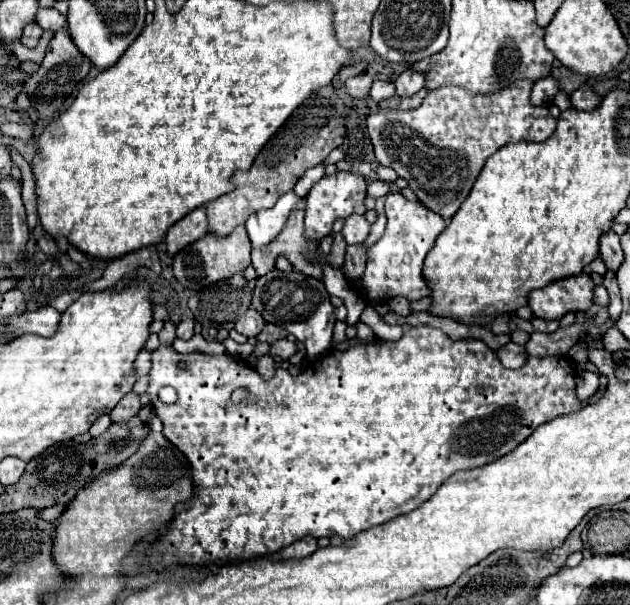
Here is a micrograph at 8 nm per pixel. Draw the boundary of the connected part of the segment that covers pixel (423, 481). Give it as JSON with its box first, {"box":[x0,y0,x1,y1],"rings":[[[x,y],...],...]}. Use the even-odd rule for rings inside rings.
{"box":[147,327,583,569],"rings":[[[413,327],[411,331],[403,333],[399,341],[385,341],[377,345],[355,345],[345,351],[333,349],[323,359],[317,359],[317,363],[309,369],[305,369],[299,375],[291,375],[287,369],[277,367],[275,375],[271,379],[263,379],[257,369],[247,367],[241,359],[231,355],[209,355],[201,351],[193,351],[189,355],[181,355],[173,349],[173,345],[159,345],[151,351],[151,371],[149,371],[149,385],[147,395],[151,399],[151,405],[155,407],[157,417],[163,421],[163,435],[177,445],[177,449],[189,459],[193,467],[193,481],[195,481],[195,497],[187,503],[181,503],[175,507],[175,517],[169,523],[167,533],[157,541],[155,549],[149,551],[151,555],[151,567],[163,569],[167,565],[205,565],[207,561],[217,559],[255,559],[263,555],[277,553],[279,549],[311,535],[311,537],[333,537],[339,535],[343,539],[351,539],[359,531],[365,531],[369,527],[387,523],[395,519],[397,515],[405,515],[421,507],[437,489],[439,485],[451,477],[459,469],[473,469],[481,467],[489,461],[495,461],[509,451],[513,451],[519,443],[523,443],[539,425],[567,413],[575,413],[583,407],[583,401],[575,393],[575,371],[573,369],[557,369],[557,355],[549,357],[529,357],[523,367],[519,369],[505,369],[499,359],[493,359],[493,351],[479,339],[459,339],[453,341],[449,335],[445,335],[441,329],[433,327]],[[179,363],[185,363],[187,369],[179,369]],[[163,387],[173,387],[177,391],[177,401],[173,405],[161,403],[157,397],[157,391]],[[237,387],[249,389],[249,395],[239,403],[231,403],[231,393]]]}

